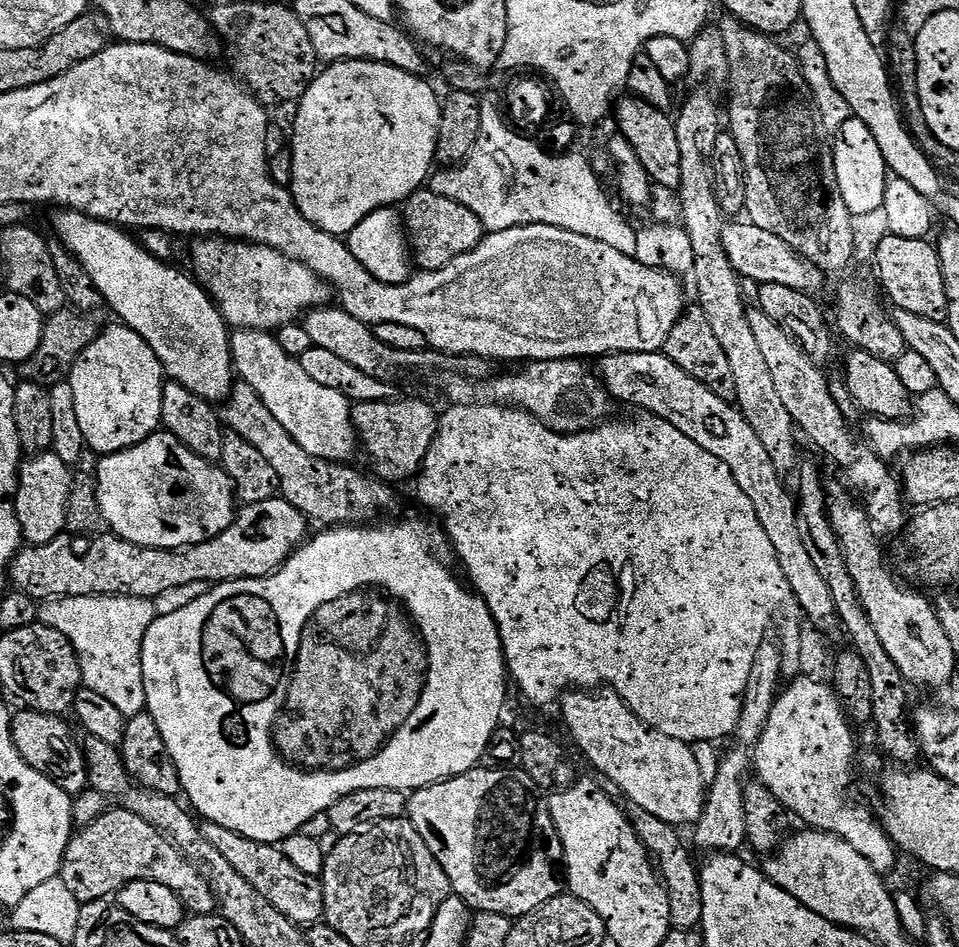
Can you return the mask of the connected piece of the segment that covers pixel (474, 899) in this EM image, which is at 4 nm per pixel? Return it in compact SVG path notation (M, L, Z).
M477 766L471 772L464 772L460 776L451 776L449 780L441 780L438 784L427 784L424 788L417 788L408 797L408 810L406 818L422 834L422 842L430 846L430 854L438 858L442 870L446 870L446 878L450 878L452 890L455 895L460 896L467 902L468 907L476 912L493 912L519 918L538 910L550 898L561 895L562 892L562 865L564 862L564 847L558 838L558 830L554 826L554 818L550 818L550 810L545 793L519 767L516 766Z

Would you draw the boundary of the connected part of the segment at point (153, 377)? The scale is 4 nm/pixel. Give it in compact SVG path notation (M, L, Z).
M119 322L113 325L82 350L70 377L82 438L100 456L143 444L162 424L162 390L166 383L162 362L134 330Z

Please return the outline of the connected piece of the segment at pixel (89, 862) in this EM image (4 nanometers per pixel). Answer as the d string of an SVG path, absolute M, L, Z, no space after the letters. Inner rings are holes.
M115 806L109 807L98 819L83 825L73 835L72 841L68 843L58 879L81 904L115 897L122 886L130 882L145 880L146 882L162 882L162 886L170 886L170 890L174 890L174 894L178 894L178 898L184 901L184 907L191 915L211 916L218 908L212 887L202 878L199 870L182 855L180 849L173 846L158 830L154 830L150 822L138 818L138 814L130 814L130 810Z

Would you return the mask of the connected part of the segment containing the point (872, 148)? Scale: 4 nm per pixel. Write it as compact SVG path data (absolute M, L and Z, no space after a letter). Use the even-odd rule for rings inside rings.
M852 117L833 135L832 145L835 177L838 178L838 188L845 199L847 209L854 218L879 213L890 173L870 128L861 119Z

